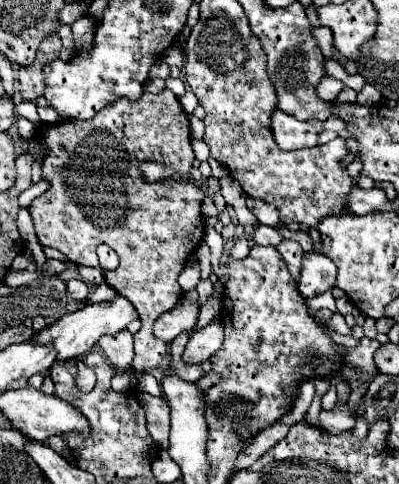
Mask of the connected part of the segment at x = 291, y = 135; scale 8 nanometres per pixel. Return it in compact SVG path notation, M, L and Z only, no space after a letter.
M281 110L273 112L271 130L281 150L301 150L317 144L317 134L313 132L311 122L293 120L293 116L285 116Z

